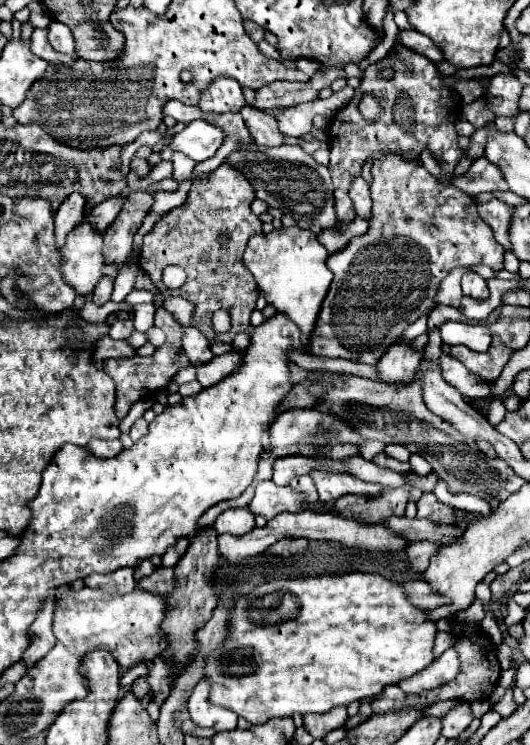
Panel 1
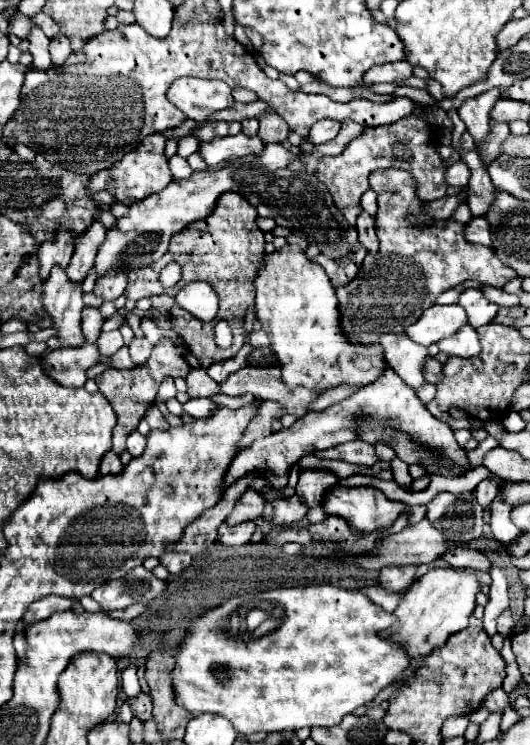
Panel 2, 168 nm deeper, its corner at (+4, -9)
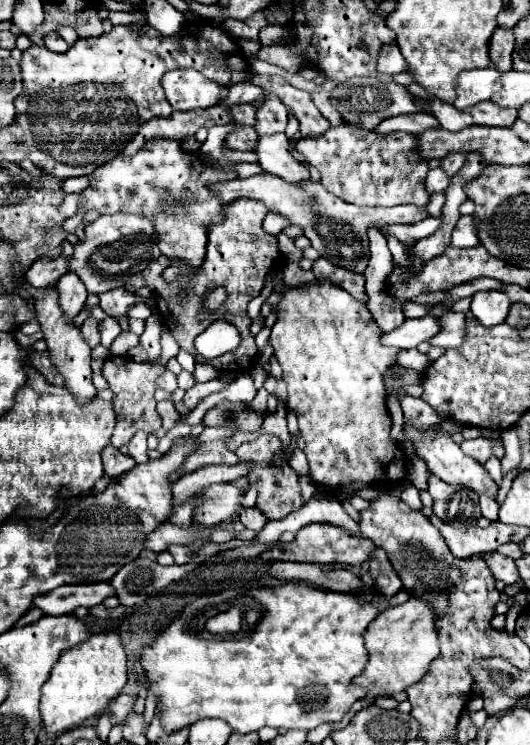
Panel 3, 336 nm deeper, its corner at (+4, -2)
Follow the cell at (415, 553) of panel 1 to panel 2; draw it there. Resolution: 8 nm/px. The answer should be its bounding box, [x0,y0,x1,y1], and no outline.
[379,566,417,592]

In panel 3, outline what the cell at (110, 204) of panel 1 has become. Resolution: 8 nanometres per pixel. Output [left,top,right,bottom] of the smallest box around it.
[59,271,87,315]

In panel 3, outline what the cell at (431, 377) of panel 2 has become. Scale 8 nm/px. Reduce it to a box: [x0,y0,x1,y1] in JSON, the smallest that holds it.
[397,349,431,373]

